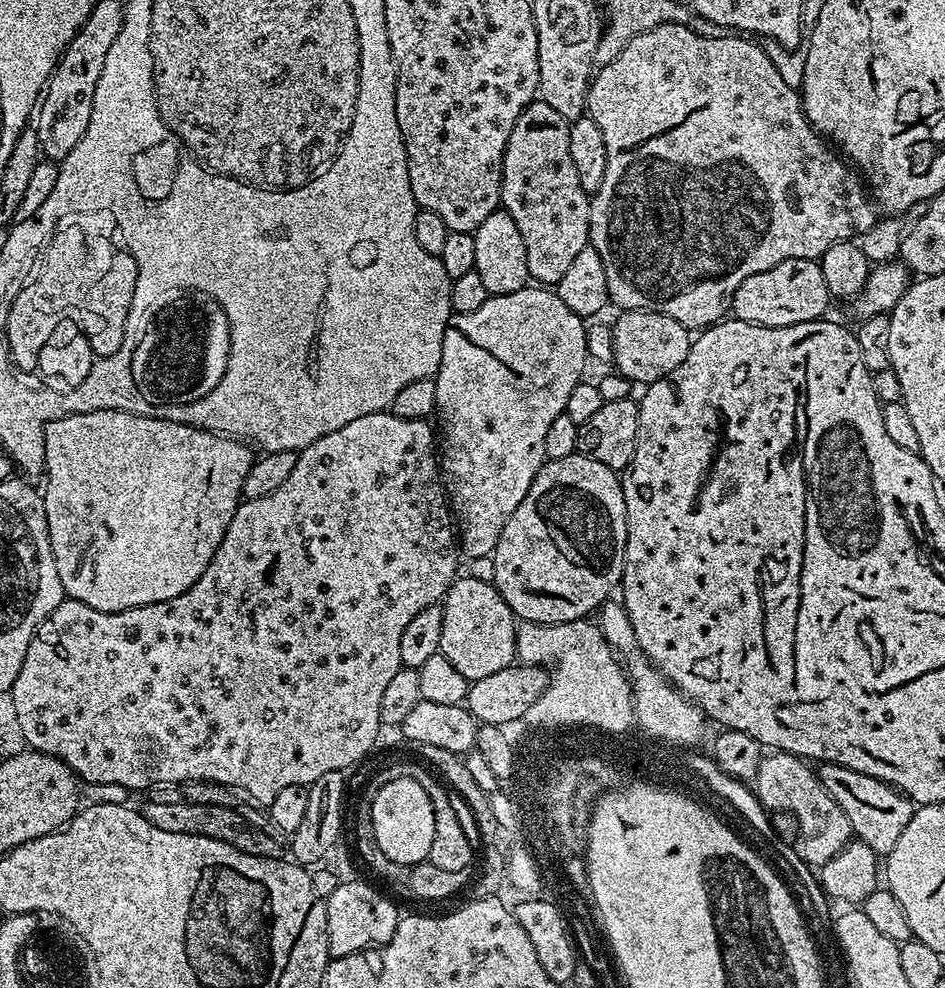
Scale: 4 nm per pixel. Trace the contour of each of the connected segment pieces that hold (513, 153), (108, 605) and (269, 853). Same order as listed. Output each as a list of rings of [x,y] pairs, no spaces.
[[[537,98],[518,114],[518,122],[510,130],[510,142],[506,142],[500,203],[503,211],[514,218],[514,226],[518,226],[522,242],[526,242],[528,274],[540,286],[555,286],[574,258],[590,244],[590,196],[582,190],[570,158],[569,123],[558,110]]]
[[[94,410],[93,412],[79,412],[58,418],[44,428],[44,471],[46,479],[43,481],[42,495],[46,522],[48,523],[48,537],[54,554],[54,562],[58,566],[58,578],[62,578],[65,597],[77,600],[86,606],[94,606],[94,610],[103,612],[121,612],[138,606],[146,606],[154,602],[166,602],[170,598],[178,598],[210,566],[210,558],[224,541],[226,530],[230,526],[230,518],[234,518],[236,507],[241,504],[242,482],[246,482],[246,474],[250,474],[250,466],[254,459],[254,452],[247,443],[216,435],[215,432],[204,432],[194,426],[179,424],[173,420],[163,420],[153,416],[139,416],[133,412],[119,412],[118,410]]]
[[[152,800],[149,804],[139,805],[138,810],[146,818],[146,822],[150,822],[150,826],[158,826],[158,830],[167,830],[169,834],[194,834],[214,838],[233,844],[254,857],[283,859],[286,854],[285,845],[283,848],[271,831],[268,833],[255,828],[242,813],[235,812],[232,808],[223,808],[220,804],[187,804],[184,800]]]

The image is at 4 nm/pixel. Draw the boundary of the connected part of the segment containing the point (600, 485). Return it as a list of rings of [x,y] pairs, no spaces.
[[[573,454],[566,458],[548,460],[542,467],[540,473],[534,478],[530,490],[526,490],[526,498],[510,514],[510,522],[502,526],[502,534],[498,538],[498,546],[493,550],[491,558],[494,566],[494,574],[491,583],[502,594],[506,606],[521,621],[530,624],[565,624],[591,617],[599,609],[600,605],[609,599],[612,591],[621,587],[624,579],[624,547],[628,541],[628,523],[626,522],[626,502],[624,501],[624,486],[617,469],[602,466],[602,462],[594,462],[594,458]]]

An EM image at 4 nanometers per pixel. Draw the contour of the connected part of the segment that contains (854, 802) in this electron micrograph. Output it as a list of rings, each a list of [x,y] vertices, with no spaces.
[[[821,763],[818,775],[830,798],[834,798],[834,802],[842,806],[846,818],[850,818],[853,837],[870,846],[870,850],[874,850],[877,857],[887,857],[894,850],[894,846],[898,846],[898,838],[902,838],[902,830],[906,830],[910,822],[914,811],[912,801],[891,784],[873,776],[858,774],[846,766]]]

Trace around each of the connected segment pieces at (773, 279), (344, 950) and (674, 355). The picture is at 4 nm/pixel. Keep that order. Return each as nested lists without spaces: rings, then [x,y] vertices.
[[[790,258],[762,270],[762,274],[750,274],[742,286],[732,295],[731,315],[767,328],[794,326],[798,322],[819,320],[825,315],[830,297],[826,290],[826,278],[822,278],[819,263],[806,258]]]
[[[357,878],[340,884],[334,894],[326,897],[326,934],[328,935],[328,954],[335,958],[365,952],[368,948],[379,948],[394,938],[394,930],[402,915],[401,909],[396,909],[397,901],[391,895],[383,896],[372,884],[363,884],[363,879]]]
[[[661,312],[619,313],[616,325],[612,328],[612,356],[616,359],[615,371],[631,380],[633,385],[647,386],[670,375],[686,359],[693,337],[689,329],[674,318]]]

